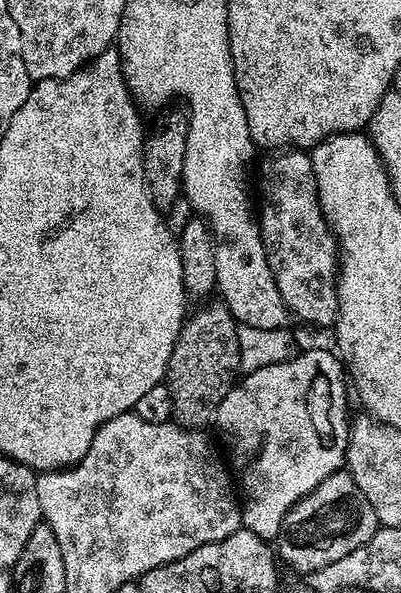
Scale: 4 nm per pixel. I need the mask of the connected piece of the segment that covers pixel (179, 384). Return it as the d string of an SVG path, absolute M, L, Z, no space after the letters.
M210 299L203 305L206 306L199 313L191 312L183 321L172 359L168 359L164 382L172 395L173 420L184 429L199 431L214 421L224 395L228 395L240 377L238 322L221 299Z

